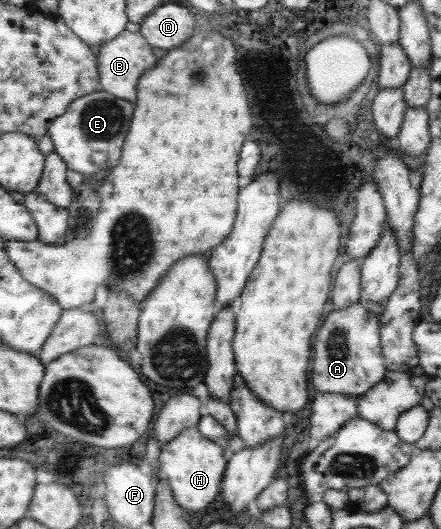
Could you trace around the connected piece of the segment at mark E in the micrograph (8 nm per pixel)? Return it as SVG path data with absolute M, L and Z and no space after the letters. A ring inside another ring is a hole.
M103 90L78 97L69 104L67 111L49 126L48 134L53 141L54 152L59 154L68 169L83 175L101 174L105 167L115 167L121 157L121 145L127 137L134 103L115 97ZM95 151L107 155L107 161L99 165L91 159Z

